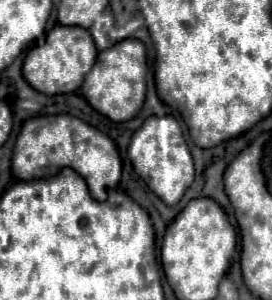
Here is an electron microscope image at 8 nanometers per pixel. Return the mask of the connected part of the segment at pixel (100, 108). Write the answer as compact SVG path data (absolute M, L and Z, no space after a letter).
M124 39L114 47L98 53L94 67L86 75L86 81L82 83L82 95L92 105L92 109L106 115L108 119L128 121L136 117L136 113L142 109L144 95L146 95L146 81L144 81L146 72L146 49L142 41Z

